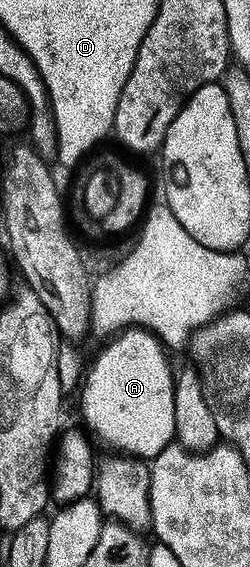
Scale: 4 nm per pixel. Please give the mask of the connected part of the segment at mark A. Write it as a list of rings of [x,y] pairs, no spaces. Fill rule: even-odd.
[[[135,325],[121,330],[105,343],[108,344],[83,372],[78,387],[80,415],[85,425],[106,446],[112,447],[108,449],[151,461],[167,443],[176,439],[176,380],[168,364],[169,352],[159,336]]]

